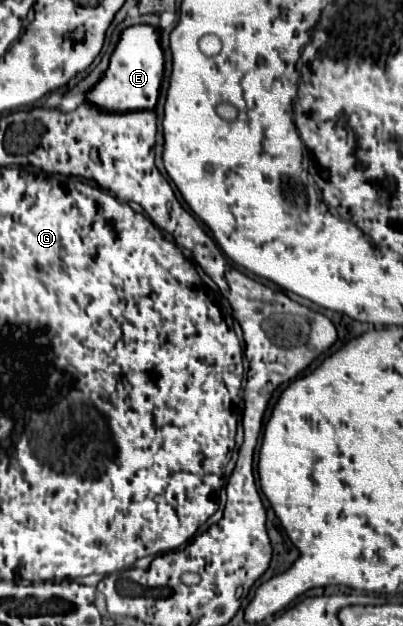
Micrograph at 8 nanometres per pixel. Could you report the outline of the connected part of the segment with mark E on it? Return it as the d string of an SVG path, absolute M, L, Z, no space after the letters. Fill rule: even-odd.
M151 24L129 26L121 32L119 42L111 54L109 68L105 76L91 88L87 100L109 112L151 110L155 108L159 98L163 70L165 70L165 58L159 44L159 28Z

